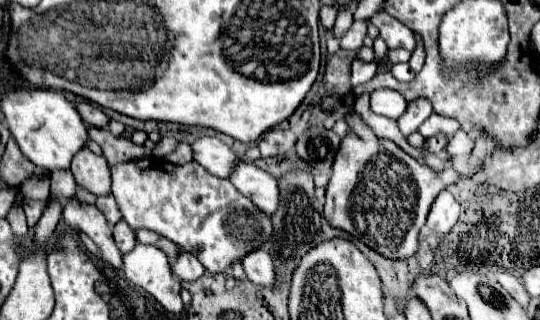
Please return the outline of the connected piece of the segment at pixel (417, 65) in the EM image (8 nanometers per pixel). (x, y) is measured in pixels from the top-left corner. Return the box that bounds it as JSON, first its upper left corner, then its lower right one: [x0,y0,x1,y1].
[409,33,425,74]

